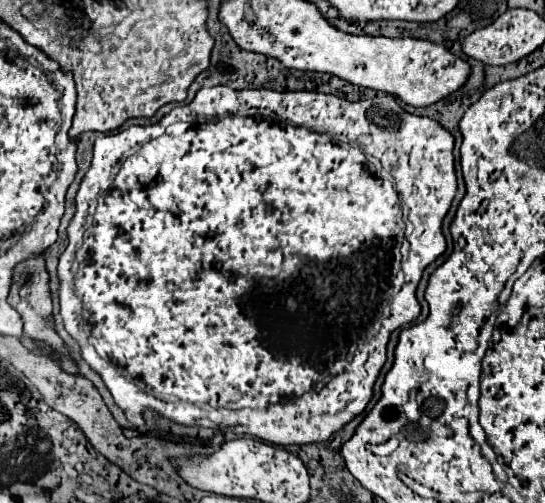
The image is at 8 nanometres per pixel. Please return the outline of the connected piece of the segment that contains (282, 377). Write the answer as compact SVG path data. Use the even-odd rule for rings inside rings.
M211 86L211 88L201 88L201 90L199 90L199 92L197 92L197 94L195 94L195 98L193 98L193 102L189 102L189 104L183 104L183 106L175 106L175 108L173 108L173 110L171 110L171 112L169 112L169 114L165 114L165 116L163 116L163 118L161 118L161 121L159 121L159 122L158 122L158 123L156 123L156 124L151 124L151 125L145 125L145 126L140 126L140 125L132 125L132 126L130 126L130 127L129 127L129 128L127 128L127 129L124 129L124 130L122 130L122 131L120 131L120 132L118 132L118 133L117 133L117 134L115 134L115 135L109 135L109 136L108 136L108 135L103 135L103 136L99 136L99 137L97 137L97 138L96 138L96 140L95 140L95 142L94 142L94 146L93 146L93 158L92 158L92 162L91 162L91 165L90 165L90 168L89 168L89 170L88 170L88 171L87 171L87 173L86 173L86 174L85 174L85 176L84 176L84 177L83 177L83 179L82 179L82 180L81 180L81 184L79 184L79 190L77 190L77 196L75 196L75 216L73 216L73 220L71 220L71 222L69 222L69 226L67 226L67 236L69 236L69 246L67 246L67 250L65 250L65 252L63 252L63 254L61 254L61 258L59 258L59 266L57 266L57 278L61 278L61 280L59 280L59 292L57 292L57 294L59 294L59 314L61 314L61 318L63 318L63 326L65 326L65 330L67 330L67 332L69 332L69 336L71 336L71 338L73 338L73 340L75 340L75 342L77 342L77 324L81 324L81 340L85 340L85 344L89 344L89 348L93 348L93 352L81 352L81 358L83 358L83 360L85 360L85 362L87 362L87 364L89 364L89 366L91 366L91 370L95 370L95 372L97 372L97 374L99 374L99 376L101 376L101 378L103 378L103 382L105 382L105 386L107 386L107 388L109 388L109 392L111 392L111 396L113 396L113 398L115 398L115 404L117 404L117 406L119 406L119 408L121 408L121 410L123 410L123 414L125 414L125 416L127 416L127 420L129 420L129 422L131 422L131 424L133 424L133 426L135 426L135 428L139 428L139 426L143 426L143 424L145 424L145 418L143 418L143 414L145 414L145 410L153 410L153 412L155 412L155 414L159 414L159 416L163 416L163 418L167 418L167 420L171 420L171 422L175 422L175 424L181 424L181 426L203 426L203 428L211 428L211 425L213 425L213 424L215 424L215 426L219 426L219 430L220 430L220 431L222 431L222 432L225 432L225 431L229 431L229 432L232 432L232 433L234 433L234 434L237 434L237 435L248 435L248 436L255 436L255 438L259 438L259 440L265 440L265 442L271 442L271 444L277 444L277 446L291 446L291 444L311 444L311 442L325 442L325 440L327 440L327 438L329 438L329 436L333 436L333 434L335 434L335 432L337 432L337 430L341 430L341 428L343 428L343 426L345 426L345 424L349 424L349 422L351 422L351 420L353 420L353 418L355 418L355 416L357 416L357 414L361 414L361 412L363 412L363 410L365 410L365 406L367 406L367 402L369 402L369 400L371 400L371 396L373 396L373 384L375 384L375 380L377 380L377 376L379 376L379 370L381 370L381 368L383 368L383 364L385 364L385 348L387 348L387 342L389 342L389 336L391 336L391 332L393 332L393 330L397 330L397 328L399 328L399 326L403 326L403 324L409 324L409 322L413 322L413 320L417 320L417 316L419 316L419 312L421 312L421 306L419 306L419 302L417 302L417 298L415 298L415 290L417 290L417 284L419 284L419 280L421 280L421 274L423 274L423 270L425 270L425 268L427 268L427 266L429 266L429 264L431 264L431 262L433 262L433 260L435 260L435 258L439 258L439 256L441 256L441 254L443 254L443 252L445 252L445 246L447 246L447 244L445 244L445 236L443 236L443 232L441 232L441 224L443 224L443 218L445 218L445 214L447 214L447 210L449 210L449 206L451 206L451 200L453 200L453 196L455 196L455 190L457 190L457 182L455 182L455 168L453 168L453 136L451 136L451 134L449 134L449 132L447 132L447 130L445 130L445 128L443 128L443 126L441 126L441 124L439 124L439 122L437 122L437 120L433 120L433 118L427 118L427 116L415 116L415 114L409 114L409 112L405 112L405 110L403 110L403 108L401 108L401 106L399 106L399 104L397 104L397 102L395 102L395 100L393 100L393 96L389 96L389 94L383 94L383 96L377 96L377 98L373 98L373 100L357 100L357 102L349 102L349 100L345 100L345 98L337 98L337 96L333 96L333 94L321 94L321 92L275 92L275 90L265 90L265 88L261 88L261 90L233 90L233 88L227 88L227 86ZM192 116L193 116L193 117L194 117L194 119L196 119L196 120L197 120L197 118L199 118L199 119L203 119L203 118L205 118L205 119L208 119L208 118L210 118L210 117L214 117L214 116L221 116L221 118L213 118L213 120L207 120L207 122L195 122L195 120L193 120L193 117L192 117ZM339 136L345 136L345 138L349 138L349 136L353 136L353 138L357 138L357 140L351 140L351 138L349 138L349 144L347 144L347 142L343 142L343 140L341 140L341 138L339 138ZM427 166L431 166L431 174L435 174L435 188L427 188ZM389 176L391 176L391 178L393 178L393 182L395 182L395 184L397 184L397 192L401 192L401 196L405 196L405 204L407 204L407 206L409 206L409 222L411 222L411 226L413 226L413 230L411 230L411 232L409 232L409 236L407 236L407 240L409 240L409 244L411 244L411 248L409 248L409 260L407 260L407 262L405 262L405 264L403 264L403 274L405 274L405 284L403 284L403 288L401 288L401 292L399 292L399 294L397 294L397 298L391 298L391 296L387 296L387 288L391 288L391 276L393 276L393 274L395 274L395 270L397 270L397 272L399 272L399 270L401 270L401 258L399 258L399 252L397 252L397 246L401 246L401 212L399 212L399 206L395 206L395 202L393 202L393 200L391 200L391 188L395 188L395 186L393 186L393 184L391 184L391 180L389 180ZM93 200L97 200L97 206L95 206L95 212L93 212L93 214L91 214L91 216L89 216L89 208L93 208ZM81 224L83 224L83 228L85 228L85 232L83 232L83 242L81 242L81 246L79 246L79 250L77 250L77 240L81 240ZM75 262L79 262L79 268L77 268L77 272L75 272L75 278L73 278L73 264L75 264Z

